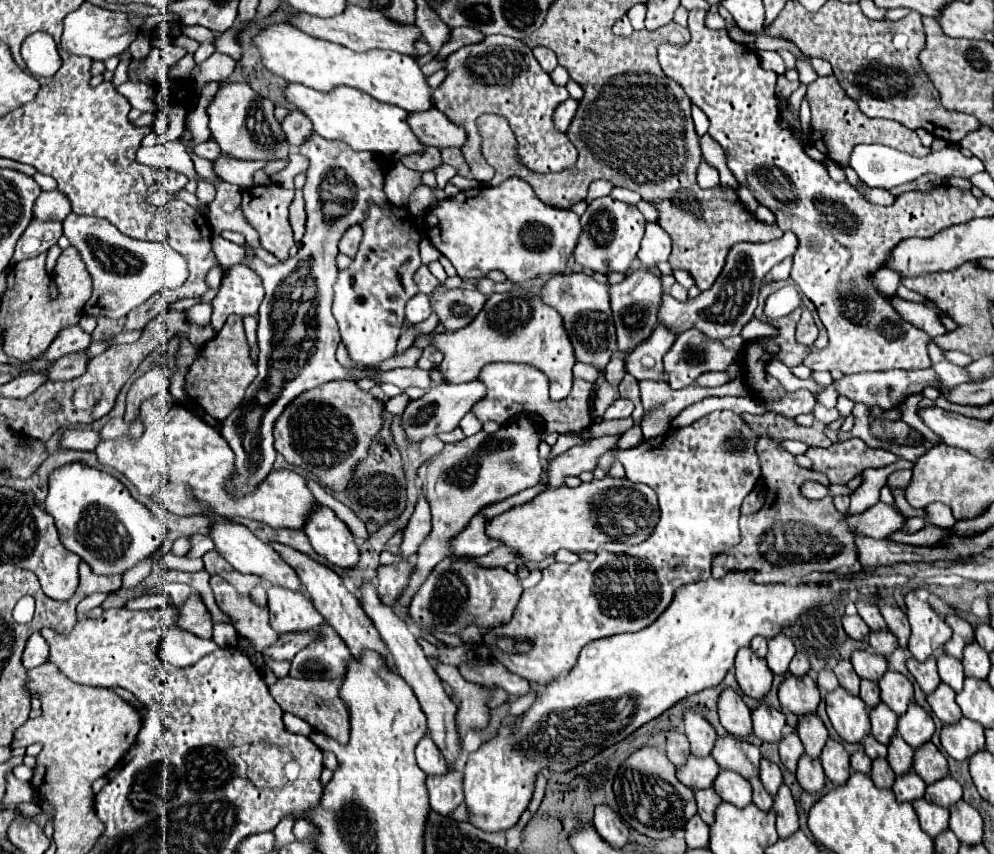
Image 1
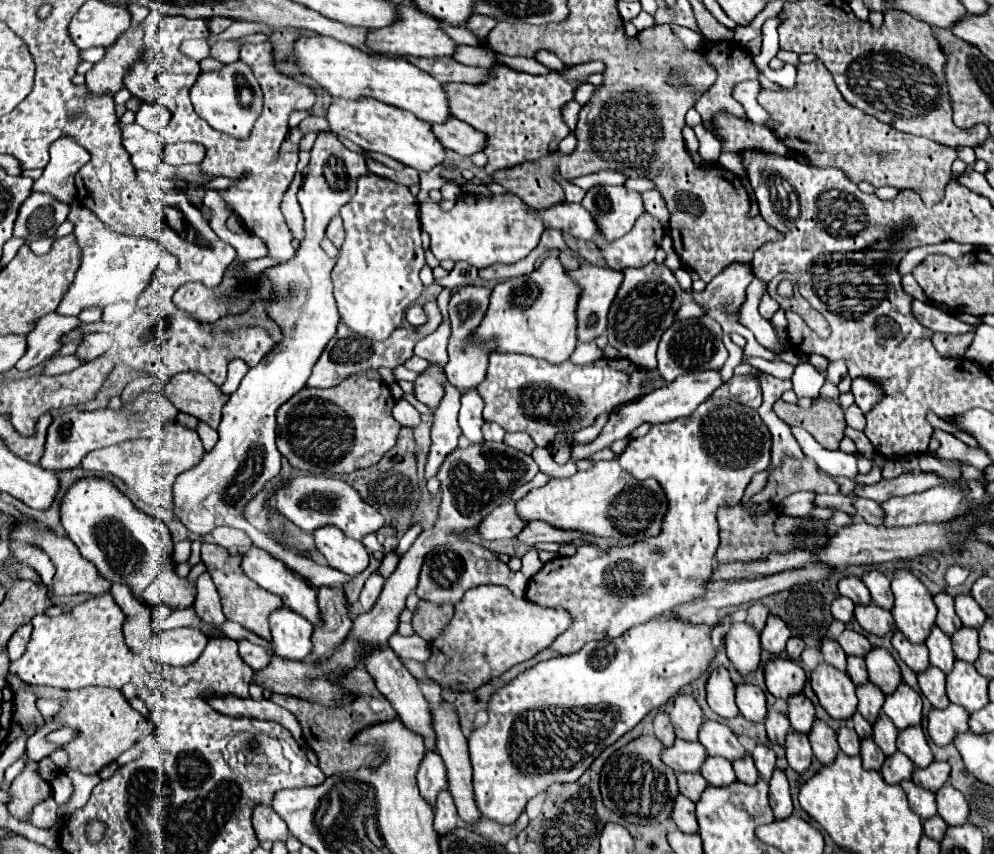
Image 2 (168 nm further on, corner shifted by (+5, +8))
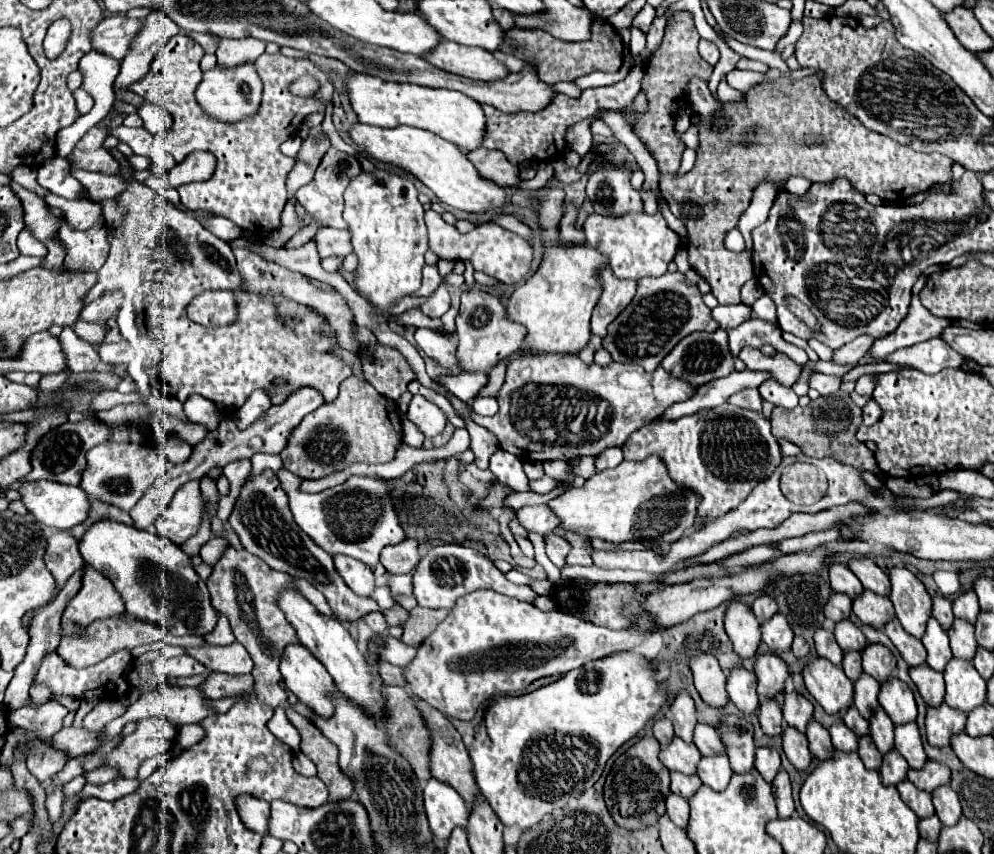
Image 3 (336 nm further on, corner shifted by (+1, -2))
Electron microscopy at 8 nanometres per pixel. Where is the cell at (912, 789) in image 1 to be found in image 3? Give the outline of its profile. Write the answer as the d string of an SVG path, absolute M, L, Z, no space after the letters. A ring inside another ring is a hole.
M896 750L888 752L888 756L884 756L884 762L882 762L882 784L884 786L896 786L898 782L906 780L906 774L908 774L908 762L904 760L904 756Z

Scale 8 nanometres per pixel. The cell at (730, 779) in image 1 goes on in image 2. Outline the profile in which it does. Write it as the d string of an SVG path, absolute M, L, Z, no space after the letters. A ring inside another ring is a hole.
M708 756L700 774L708 780L710 786L730 786L732 782L736 782L732 762L720 756Z

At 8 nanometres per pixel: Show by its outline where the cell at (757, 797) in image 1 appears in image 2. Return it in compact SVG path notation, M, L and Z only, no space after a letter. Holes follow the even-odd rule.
M744 754L744 758L738 758L732 762L736 778L744 784L754 784L758 780L758 770L754 766L754 760L750 754Z

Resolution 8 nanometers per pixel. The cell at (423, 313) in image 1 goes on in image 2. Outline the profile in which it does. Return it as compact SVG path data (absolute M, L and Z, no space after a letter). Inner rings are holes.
M418 304L410 306L410 308L406 310L406 320L408 320L408 324L414 326L414 328L424 326L424 324L426 324L426 314L424 314L422 306L418 306Z

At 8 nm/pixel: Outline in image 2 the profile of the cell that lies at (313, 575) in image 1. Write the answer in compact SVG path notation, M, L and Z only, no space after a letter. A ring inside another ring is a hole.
M382 648L382 650L372 650L368 654L368 658L362 660L362 664L374 676L378 690L390 700L390 704L396 708L398 716L408 726L408 730L412 730L412 732L416 732L424 738L426 750L436 750L436 734L434 734L434 728L432 728L432 710L430 710L422 690L420 690L418 680L406 670L402 660L390 648Z

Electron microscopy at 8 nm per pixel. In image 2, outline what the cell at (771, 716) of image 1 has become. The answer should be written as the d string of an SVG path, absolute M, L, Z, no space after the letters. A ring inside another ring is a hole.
M736 684L736 706L740 714L752 722L762 722L768 712L766 696L754 684Z

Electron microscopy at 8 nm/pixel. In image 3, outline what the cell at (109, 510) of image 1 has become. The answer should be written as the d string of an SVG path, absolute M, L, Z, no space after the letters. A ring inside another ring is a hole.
M102 518L84 532L80 554L88 566L114 584L124 600L126 612L138 620L168 626L168 632L174 636L202 636L214 628L216 612L210 604L206 584L196 576L190 558L178 544L172 544L164 536Z

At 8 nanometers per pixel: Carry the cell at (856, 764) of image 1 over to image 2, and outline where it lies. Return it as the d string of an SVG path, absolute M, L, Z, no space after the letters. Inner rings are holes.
M842 726L838 730L838 744L840 744L840 750L844 754L848 754L848 756L860 754L860 738L858 738L858 734L852 728Z

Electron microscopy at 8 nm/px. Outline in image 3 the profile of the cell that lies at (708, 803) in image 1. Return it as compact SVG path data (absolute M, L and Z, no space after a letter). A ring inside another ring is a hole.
M672 772L672 792L690 800L692 798L692 792L698 792L698 788L702 786L702 780L698 776L684 776L680 772Z

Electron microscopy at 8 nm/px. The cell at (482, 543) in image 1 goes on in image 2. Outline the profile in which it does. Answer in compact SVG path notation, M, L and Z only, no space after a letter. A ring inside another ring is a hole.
M502 502L492 514L488 514L486 520L482 520L478 532L486 540L502 540L514 538L520 530L524 530L524 526L528 526L528 522L520 522L514 502Z

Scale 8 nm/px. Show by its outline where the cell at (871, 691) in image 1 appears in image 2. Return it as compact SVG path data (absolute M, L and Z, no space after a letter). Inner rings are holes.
M848 656L846 672L848 672L848 676L852 678L854 684L864 684L864 682L868 682L866 664L864 664L864 658L860 658L860 656Z

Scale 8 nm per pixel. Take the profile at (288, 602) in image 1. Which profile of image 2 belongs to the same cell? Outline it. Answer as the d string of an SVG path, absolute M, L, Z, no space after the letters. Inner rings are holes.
M280 608L270 614L270 630L274 654L286 660L306 660L312 654L312 630L310 622L300 618L288 608Z

